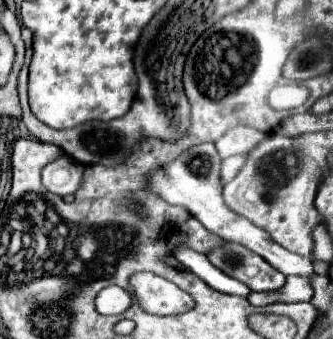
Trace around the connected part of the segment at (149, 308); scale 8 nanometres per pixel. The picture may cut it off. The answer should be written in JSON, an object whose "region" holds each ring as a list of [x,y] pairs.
{"region":[[[133,274],[129,284],[139,306],[149,314],[179,314],[195,306],[187,292],[155,274]]]}

